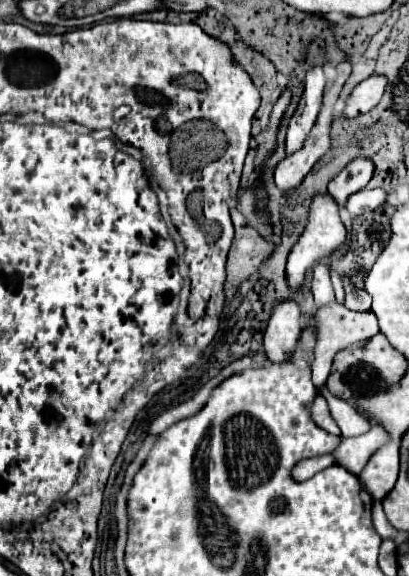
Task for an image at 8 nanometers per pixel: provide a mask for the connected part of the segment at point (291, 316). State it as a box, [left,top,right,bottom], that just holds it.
[265,300,301,364]

